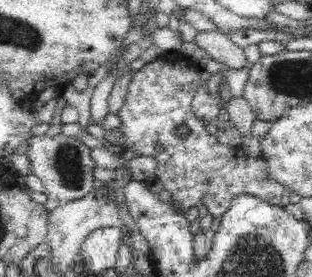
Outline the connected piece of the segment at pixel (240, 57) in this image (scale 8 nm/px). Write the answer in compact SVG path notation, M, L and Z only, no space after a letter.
M220 31L198 32L195 42L198 47L204 49L206 55L212 59L228 65L230 69L242 69L250 66L244 50L238 47L226 34Z

